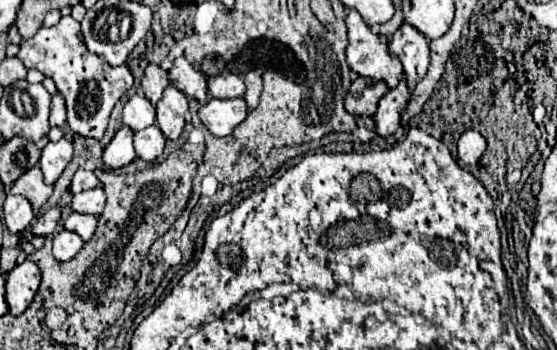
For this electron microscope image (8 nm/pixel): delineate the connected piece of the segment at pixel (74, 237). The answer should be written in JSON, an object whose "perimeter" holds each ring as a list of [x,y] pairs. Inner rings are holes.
{"perimeter":[[[59,232],[53,236],[53,256],[59,260],[59,262],[67,262],[69,258],[73,258],[83,246],[83,240],[79,238],[79,234],[73,234],[73,232]]]}

